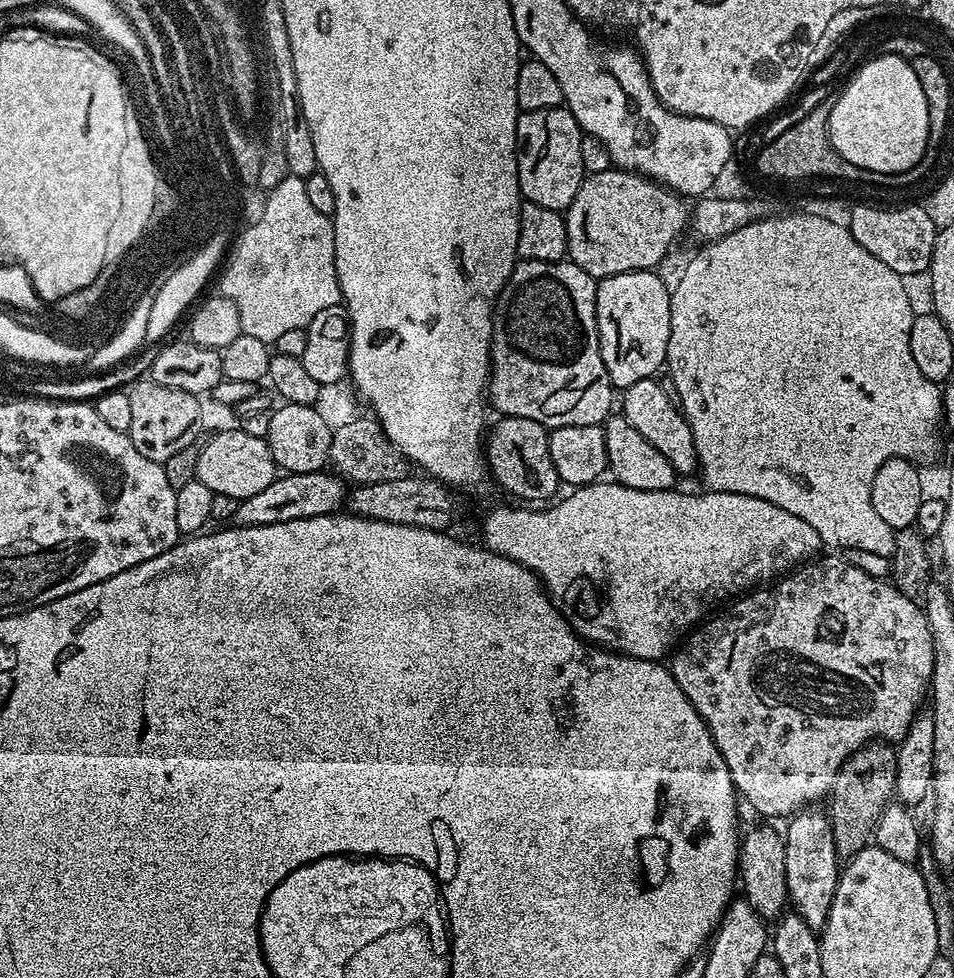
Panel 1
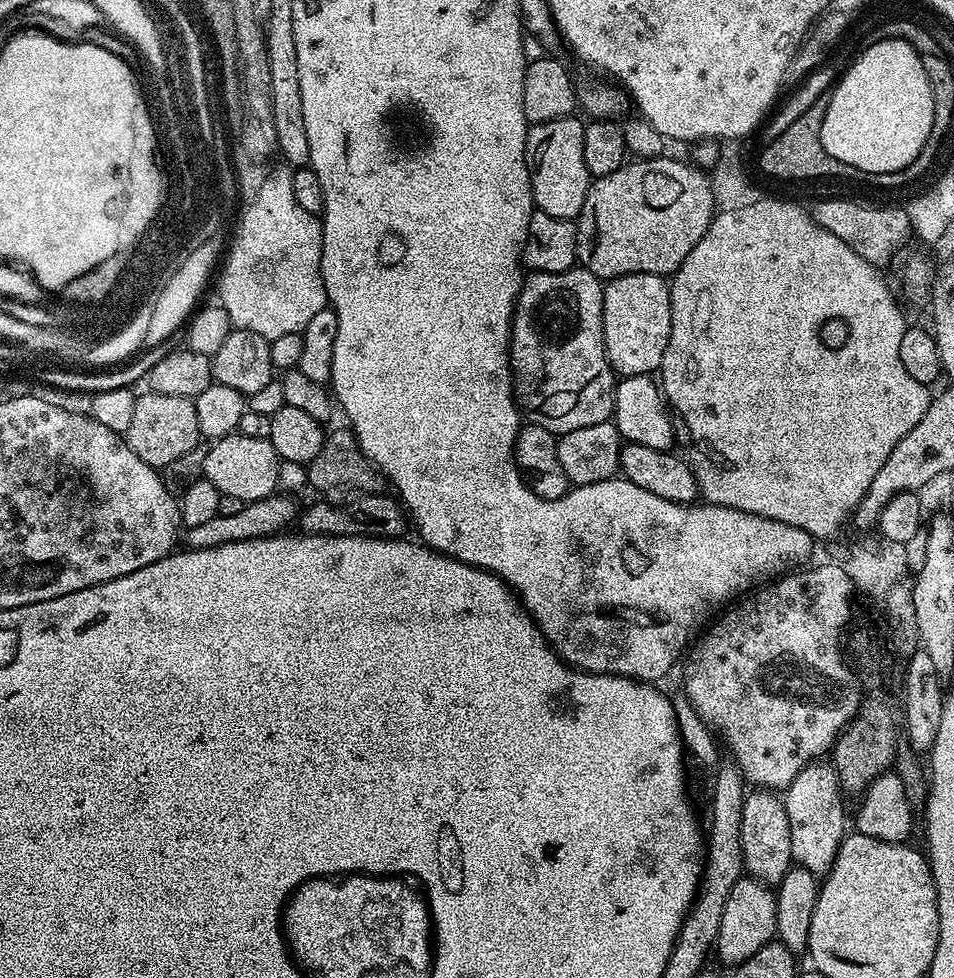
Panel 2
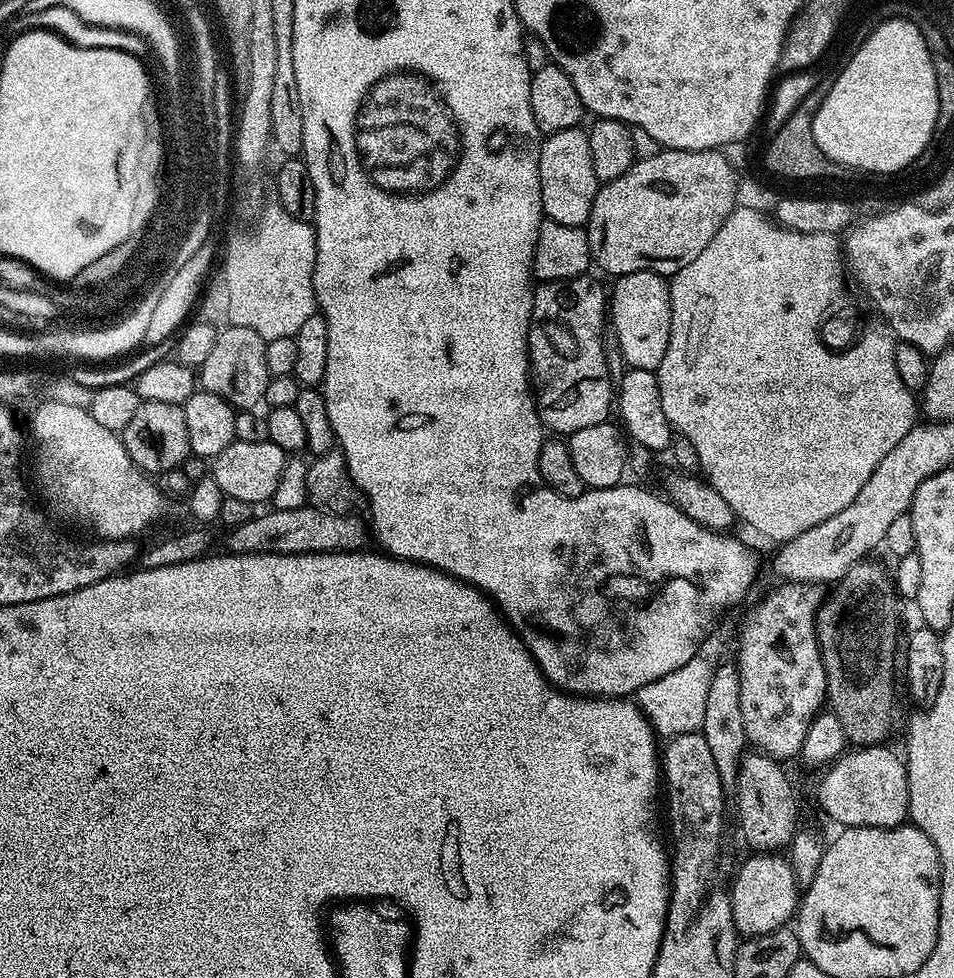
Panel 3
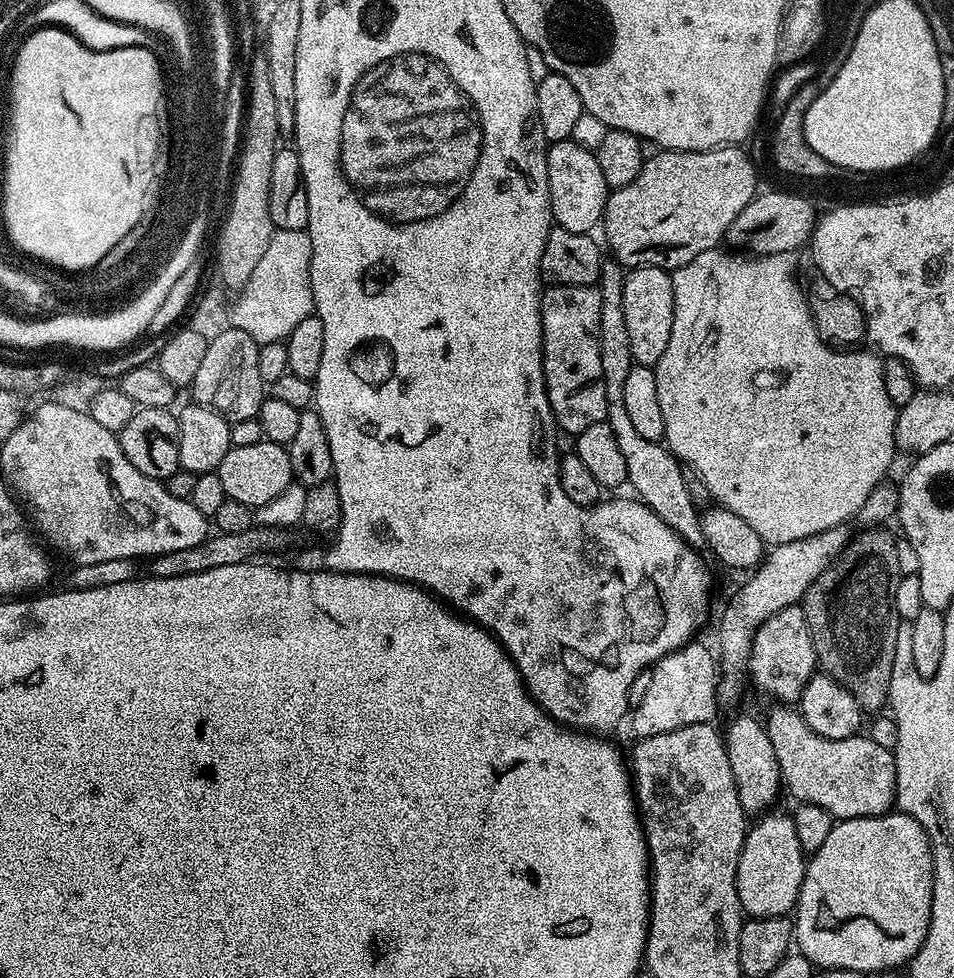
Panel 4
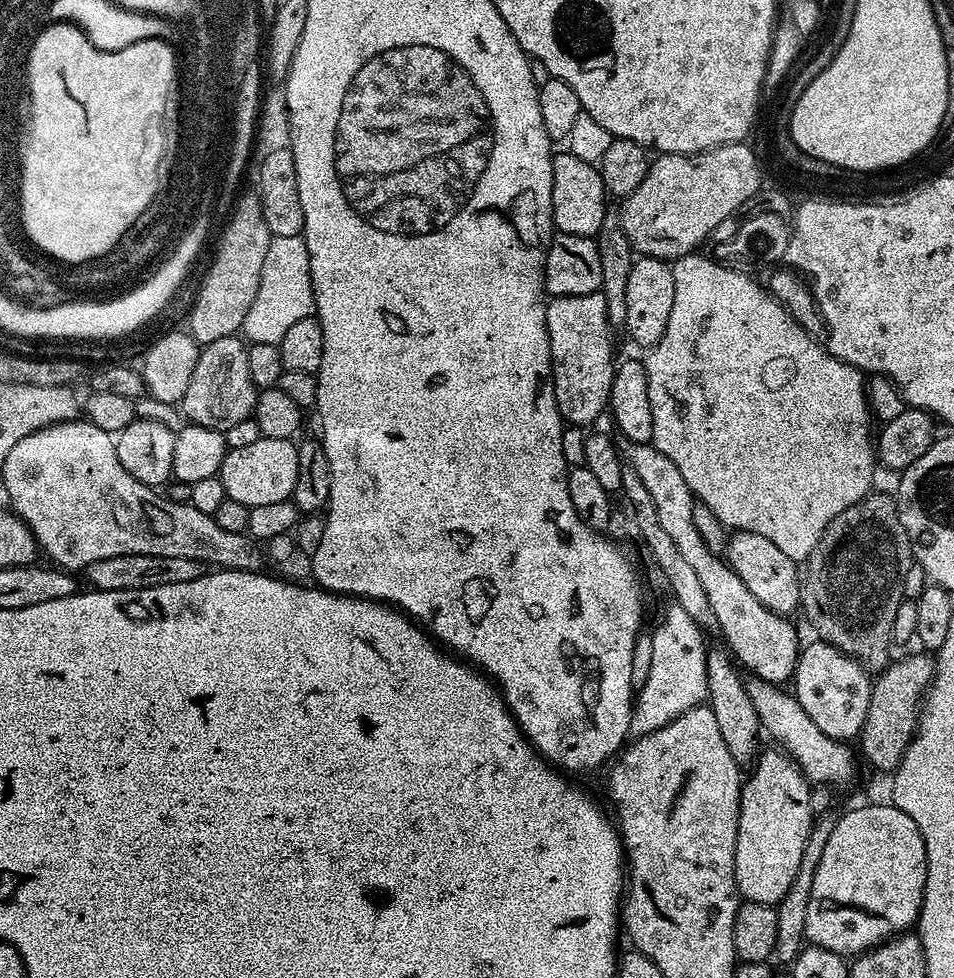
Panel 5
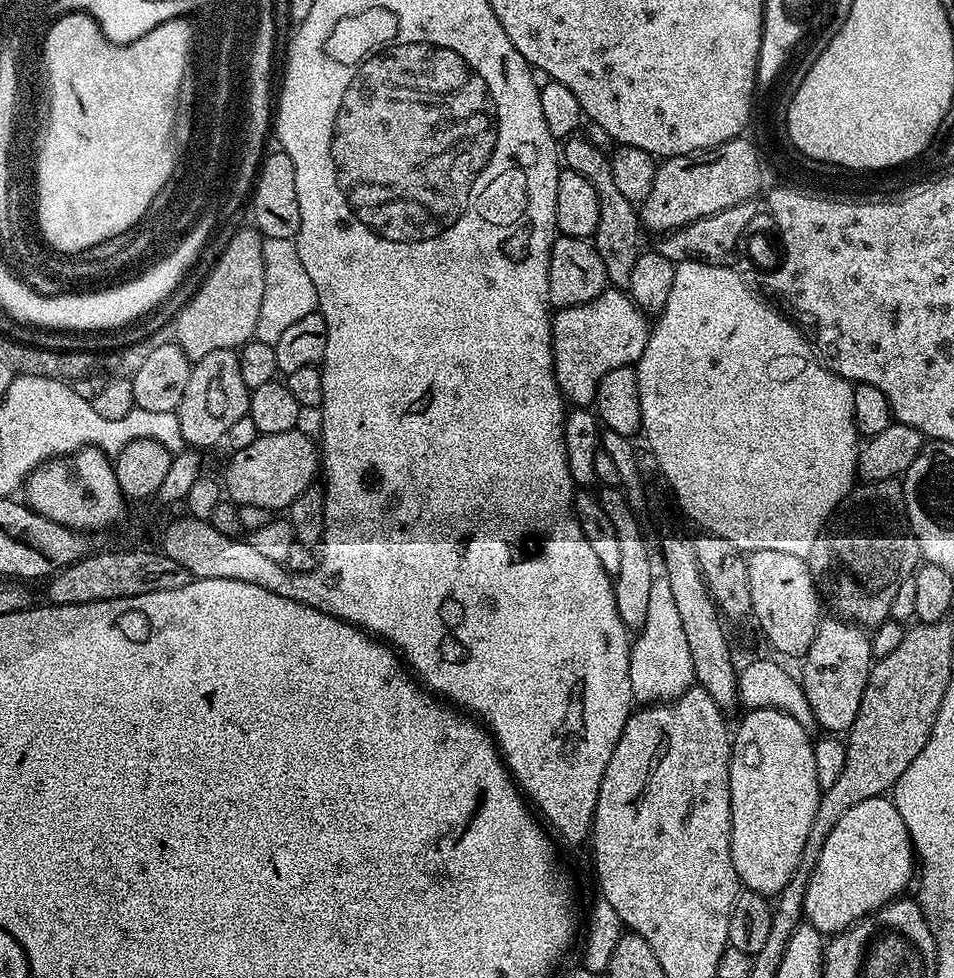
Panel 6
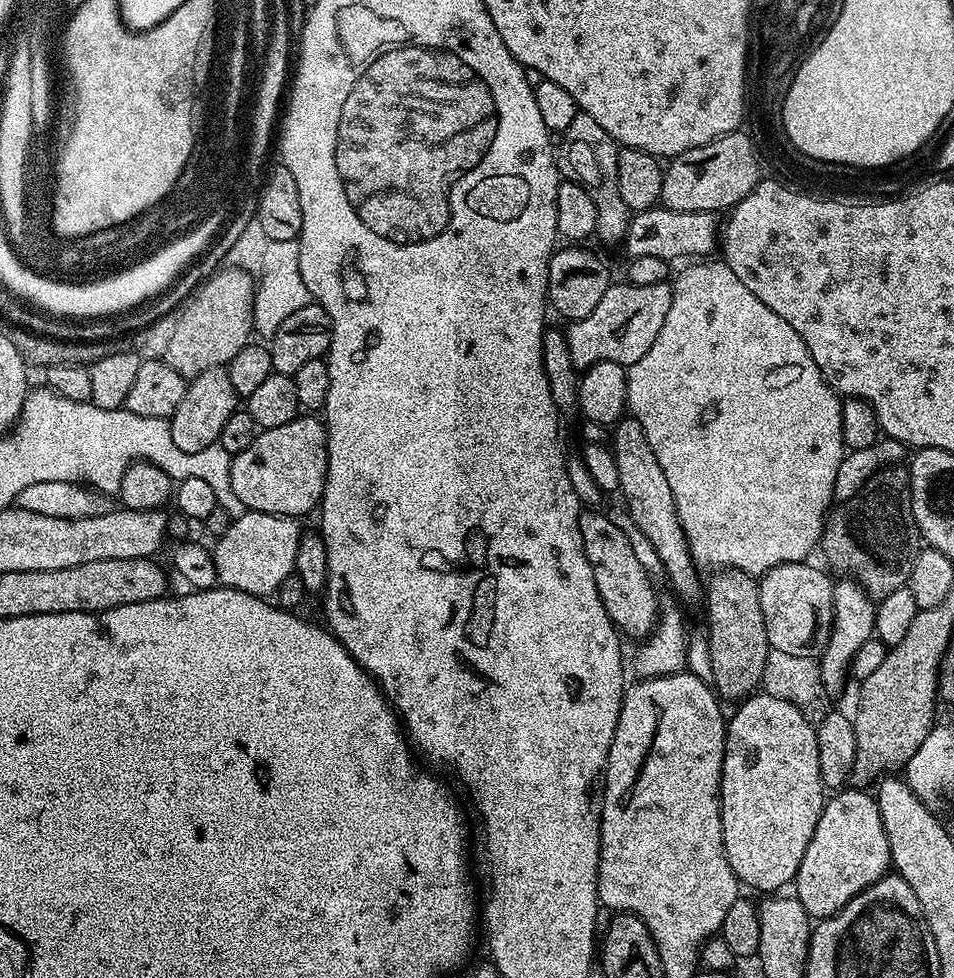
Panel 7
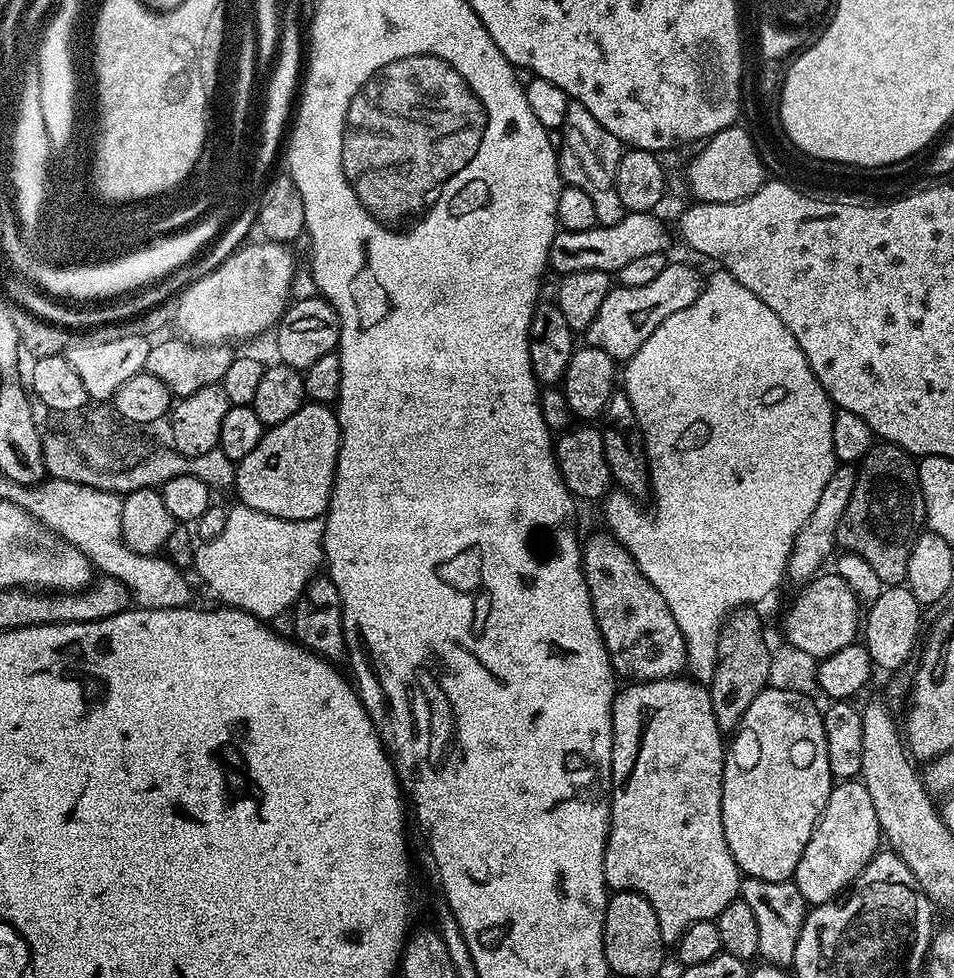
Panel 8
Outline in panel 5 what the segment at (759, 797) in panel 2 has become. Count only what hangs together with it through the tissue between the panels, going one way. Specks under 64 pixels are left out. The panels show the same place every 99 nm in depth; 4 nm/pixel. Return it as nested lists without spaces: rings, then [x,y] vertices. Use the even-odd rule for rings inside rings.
[[[712,646],[707,649],[705,658],[706,686],[708,687],[706,704],[712,709],[714,719],[718,722],[718,730],[722,730],[726,750],[730,750],[730,754],[736,759],[737,764],[744,766],[757,755],[758,749],[761,747],[762,729],[758,714],[755,713],[754,705],[747,693],[745,679],[741,679],[736,673],[737,665],[734,663],[733,657],[723,647],[720,648]]]

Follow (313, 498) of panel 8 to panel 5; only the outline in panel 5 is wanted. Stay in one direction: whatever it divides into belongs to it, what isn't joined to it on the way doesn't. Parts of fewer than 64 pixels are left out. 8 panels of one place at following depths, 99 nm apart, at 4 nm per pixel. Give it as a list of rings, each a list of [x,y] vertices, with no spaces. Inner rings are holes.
[[[261,436],[260,440],[251,446],[242,446],[239,450],[228,448],[218,475],[224,487],[225,497],[234,502],[242,502],[250,510],[280,504],[291,497],[298,482],[296,444],[292,440]]]

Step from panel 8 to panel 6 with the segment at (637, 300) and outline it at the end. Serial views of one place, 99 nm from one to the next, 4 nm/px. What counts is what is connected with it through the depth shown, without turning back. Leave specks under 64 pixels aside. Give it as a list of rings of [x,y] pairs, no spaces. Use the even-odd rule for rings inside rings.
[[[615,286],[604,289],[603,294],[585,304],[559,309],[552,317],[552,365],[556,371],[556,385],[560,394],[572,406],[588,406],[595,401],[598,382],[610,369],[623,364],[635,365],[646,350],[650,320],[639,304],[632,301],[627,291]]]

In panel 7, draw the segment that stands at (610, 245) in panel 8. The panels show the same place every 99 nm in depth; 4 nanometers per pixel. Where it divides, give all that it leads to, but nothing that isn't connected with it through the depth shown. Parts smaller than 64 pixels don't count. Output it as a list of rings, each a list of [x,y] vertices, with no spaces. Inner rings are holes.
[[[655,206],[644,211],[637,211],[632,217],[622,241],[625,257],[662,258],[675,262],[679,256],[688,258],[708,258],[713,255],[712,247],[718,244],[718,229],[722,220],[717,213],[699,212],[698,210],[674,210]]]

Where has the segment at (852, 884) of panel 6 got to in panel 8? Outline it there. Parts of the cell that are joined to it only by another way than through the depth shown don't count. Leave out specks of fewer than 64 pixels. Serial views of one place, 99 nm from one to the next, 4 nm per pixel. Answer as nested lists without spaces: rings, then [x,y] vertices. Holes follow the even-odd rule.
[[[856,778],[839,781],[796,867],[794,882],[804,903],[815,906],[837,899],[881,848],[882,833],[878,814],[874,814],[874,802],[870,802],[870,790]]]

